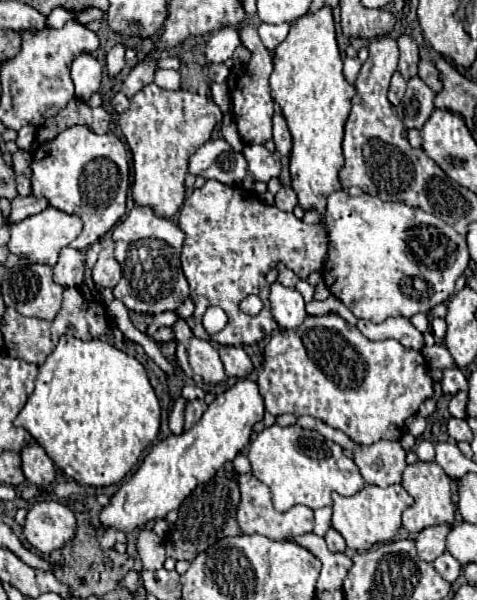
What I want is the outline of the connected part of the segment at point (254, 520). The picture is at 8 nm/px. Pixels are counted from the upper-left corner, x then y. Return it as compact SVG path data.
M252 474L238 476L238 486L240 486L240 494L242 494L242 500L240 500L240 506L238 506L238 524L240 524L242 534L262 534L262 536L272 538L272 540L286 540L288 536L312 532L314 512L308 506L296 504L284 514L276 512L274 506L272 506L270 490L260 480L256 480Z

